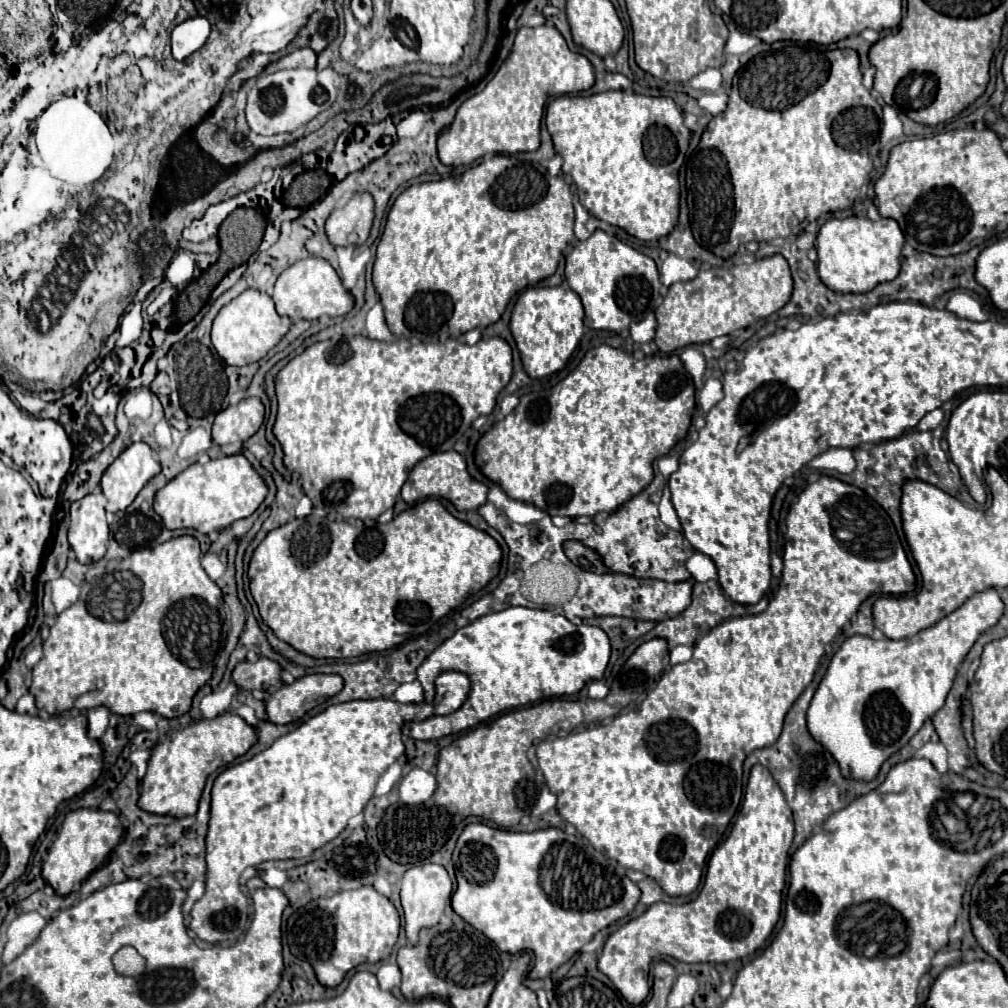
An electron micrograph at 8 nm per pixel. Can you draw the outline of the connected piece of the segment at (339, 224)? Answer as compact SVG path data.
M369 192L355 194L343 208L331 212L325 230L333 246L361 246L369 238L375 202Z

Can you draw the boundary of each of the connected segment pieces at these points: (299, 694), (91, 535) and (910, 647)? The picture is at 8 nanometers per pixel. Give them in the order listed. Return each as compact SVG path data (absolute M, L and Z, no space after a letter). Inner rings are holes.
M307 674L293 684L283 684L267 700L269 720L275 724L289 724L303 718L311 708L329 700L343 688L339 674Z
M101 492L87 494L71 504L69 544L81 564L103 558L109 540L109 524L105 520L105 496Z
M995 588L973 594L943 620L901 640L849 636L833 654L807 710L807 728L841 764L845 776L873 780L881 764L931 718L951 690L959 664L975 640L997 624L1005 604Z

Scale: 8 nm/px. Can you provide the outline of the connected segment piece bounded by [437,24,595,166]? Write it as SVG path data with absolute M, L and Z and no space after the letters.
M543 24L539 28L527 28L527 26L519 28L515 44L513 44L513 52L503 62L495 78L487 84L483 92L465 100L461 108L457 110L455 122L445 132L441 132L437 140L439 158L447 166L459 166L459 164L471 164L485 154L515 154L515 152L537 150L541 144L539 132L541 132L541 118L543 118L547 100L553 96L561 96L561 94L589 90L593 84L595 84L593 64L587 60L587 56L569 50L565 38L555 26Z

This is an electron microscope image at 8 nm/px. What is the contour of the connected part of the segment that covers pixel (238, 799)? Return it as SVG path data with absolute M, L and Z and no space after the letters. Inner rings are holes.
M389 698L353 700L353 702L345 702L345 704L333 704L333 706L325 708L323 712L319 712L317 716L309 718L307 722L303 722L297 730L293 730L293 732L277 738L273 742L273 746L269 746L267 750L255 754L251 760L239 762L239 764L229 766L227 770L223 770L215 778L215 784L213 784L213 790L211 790L209 832L207 832L207 878L205 878L205 894L193 906L193 910L191 910L191 922L189 922L189 928L195 932L195 936L199 940L203 940L203 942L209 942L209 944L223 944L223 942L237 940L245 932L245 928L247 928L247 916L249 916L249 912L247 912L247 898L239 890L239 874L247 866L257 866L257 864L267 862L267 860L307 858L307 856L311 856L313 850L317 850L323 844L331 842L347 826L347 820L351 816L357 816L365 808L365 804L371 800L379 776L405 752L405 746L401 744L401 726L405 722L417 722L417 720L425 720L425 718L429 718L429 704L399 704L399 702L389 700Z

